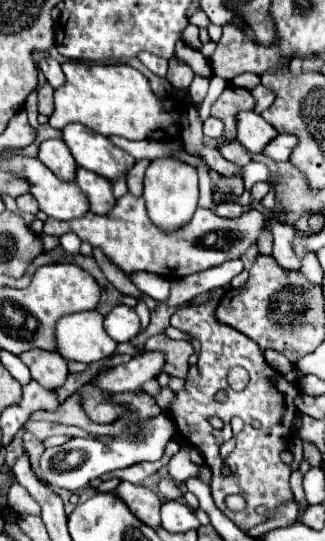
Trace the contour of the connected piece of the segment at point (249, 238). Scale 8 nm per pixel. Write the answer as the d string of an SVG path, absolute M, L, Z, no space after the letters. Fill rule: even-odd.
M131 193L117 199L113 211L109 215L87 213L75 221L57 221L47 219L43 225L43 233L61 237L63 233L73 231L81 241L87 241L93 249L101 249L111 263L123 263L125 273L133 271L149 271L157 275L193 275L197 271L205 271L209 267L221 265L229 259L239 259L251 245L257 243L261 229L267 225L267 217L259 209L249 209L233 219L223 219L215 215L211 209L197 209L191 223L173 235L165 235L153 227L151 219L145 211L145 199L135 197Z

